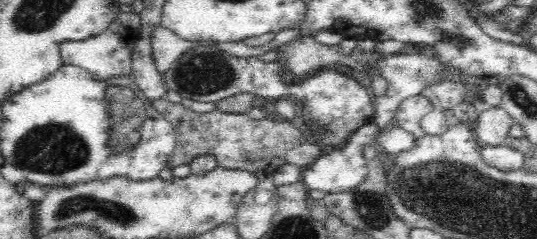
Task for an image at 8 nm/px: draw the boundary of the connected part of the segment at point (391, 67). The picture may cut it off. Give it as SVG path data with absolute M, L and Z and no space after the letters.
M427 52L422 54L384 54L376 63L376 67L377 73L389 82L387 93L383 97L374 98L372 102L374 114L371 122L379 128L391 126L393 116L398 112L398 107L402 101L419 95L420 89L423 89L423 86L427 87L430 83L443 80L442 75L440 75L440 63Z

